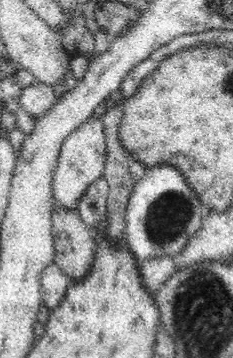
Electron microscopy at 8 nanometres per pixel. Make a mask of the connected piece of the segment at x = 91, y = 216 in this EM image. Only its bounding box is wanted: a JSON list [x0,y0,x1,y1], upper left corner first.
[76,177,110,230]

